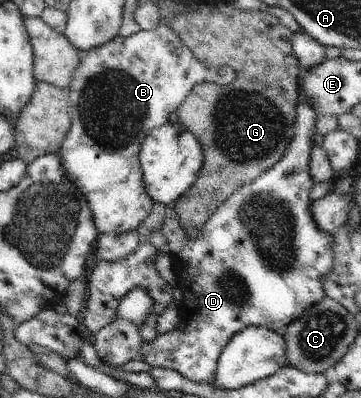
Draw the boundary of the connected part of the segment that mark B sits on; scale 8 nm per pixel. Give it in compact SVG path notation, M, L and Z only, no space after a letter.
M160 22L156 29L115 37L98 49L90 49L85 56L82 54L68 87L72 123L58 155L66 177L87 200L99 235L137 231L154 207L155 202L143 182L139 158L142 142L148 134L168 122L170 113L182 105L194 85L207 81L225 86L235 78L236 72L229 66L205 67L176 33Z

